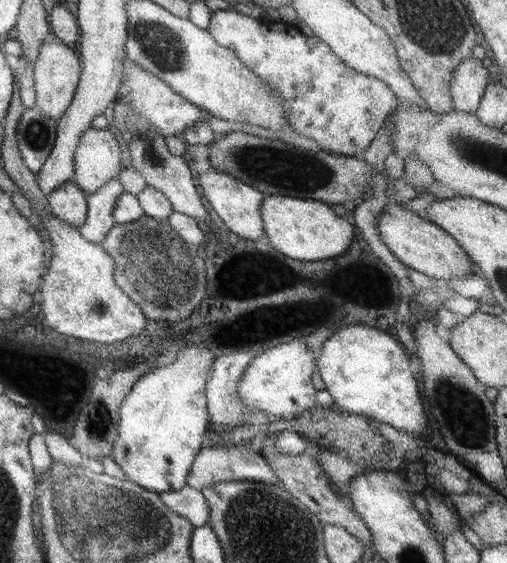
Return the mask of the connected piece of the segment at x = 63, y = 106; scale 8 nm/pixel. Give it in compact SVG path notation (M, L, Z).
M50 34L41 44L37 60L34 62L34 86L36 89L35 108L55 120L61 119L77 91L82 67L79 64L75 50L59 40L57 36Z

